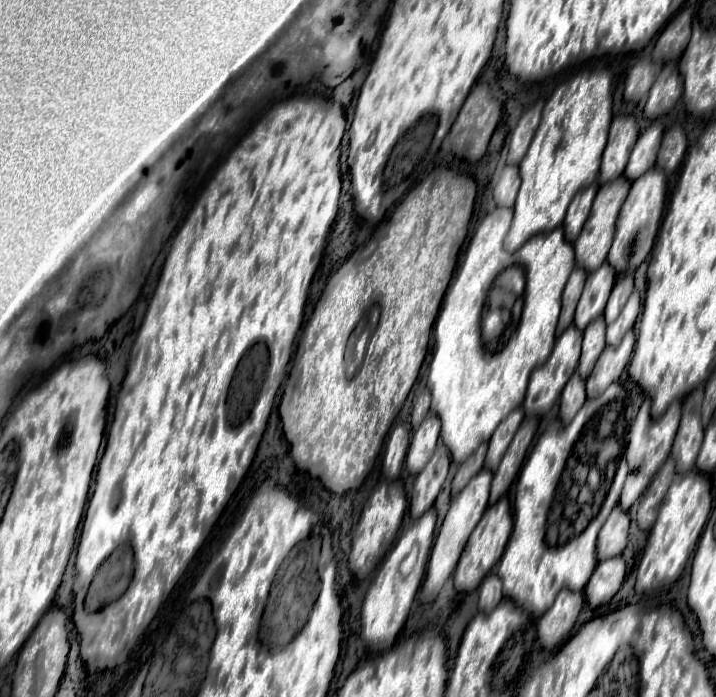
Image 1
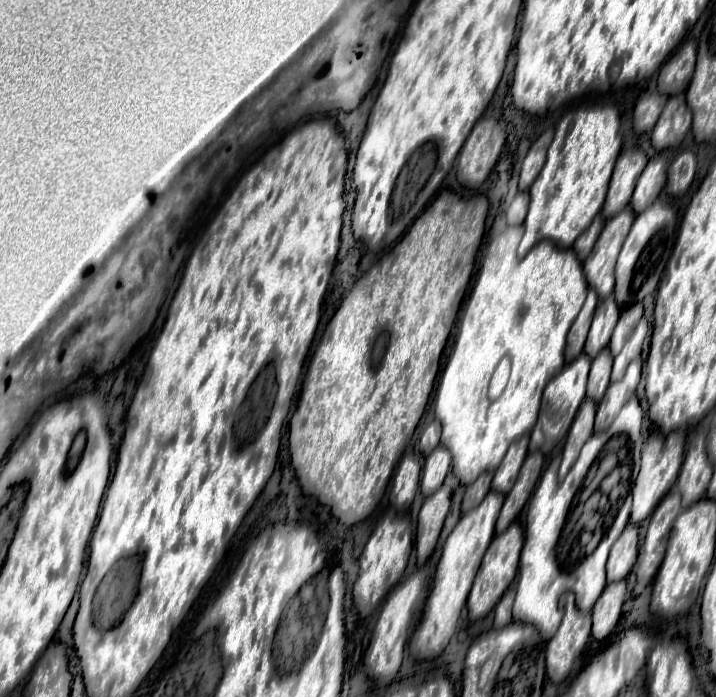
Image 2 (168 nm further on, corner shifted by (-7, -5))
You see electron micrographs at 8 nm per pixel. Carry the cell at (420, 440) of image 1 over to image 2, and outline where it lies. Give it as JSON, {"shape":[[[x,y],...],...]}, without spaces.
{"shape":[[[442,444],[436,446],[424,462],[422,478],[420,478],[420,490],[424,496],[430,496],[434,490],[438,490],[448,474],[450,468],[450,452]]]}

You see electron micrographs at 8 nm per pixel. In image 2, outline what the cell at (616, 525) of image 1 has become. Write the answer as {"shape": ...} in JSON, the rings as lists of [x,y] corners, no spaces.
{"shape":[[[628,524],[610,550],[608,564],[606,564],[608,582],[624,580],[632,570],[636,556],[638,556],[638,526]]]}

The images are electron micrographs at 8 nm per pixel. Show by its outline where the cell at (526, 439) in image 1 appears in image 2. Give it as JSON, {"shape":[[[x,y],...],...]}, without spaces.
{"shape":[[[528,452],[512,490],[506,494],[504,506],[502,506],[498,522],[496,522],[496,534],[502,534],[508,528],[508,524],[518,516],[518,512],[524,508],[530,492],[534,490],[538,478],[540,478],[542,466],[544,466],[544,456]]]}

